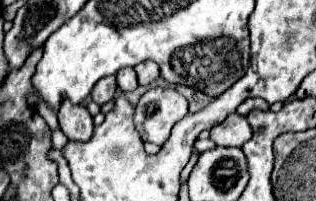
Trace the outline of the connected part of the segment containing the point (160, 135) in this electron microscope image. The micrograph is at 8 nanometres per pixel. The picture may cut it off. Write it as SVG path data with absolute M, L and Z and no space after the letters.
M153 88L135 108L135 126L145 142L165 144L171 128L187 114L187 100L173 88Z

